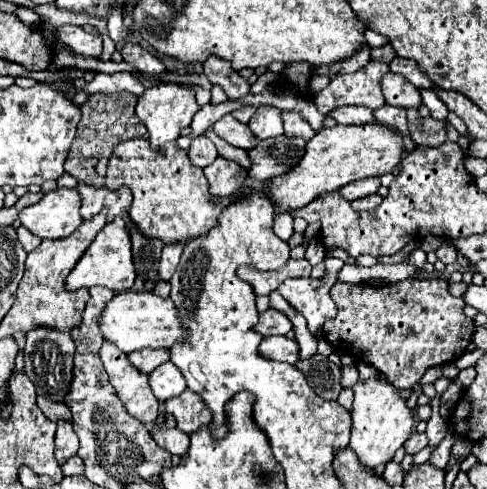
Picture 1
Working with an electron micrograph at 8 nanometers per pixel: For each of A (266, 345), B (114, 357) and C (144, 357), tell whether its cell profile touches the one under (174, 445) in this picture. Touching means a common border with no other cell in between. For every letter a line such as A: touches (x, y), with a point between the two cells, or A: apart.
A: apart
B: touches (156, 420)
C: apart

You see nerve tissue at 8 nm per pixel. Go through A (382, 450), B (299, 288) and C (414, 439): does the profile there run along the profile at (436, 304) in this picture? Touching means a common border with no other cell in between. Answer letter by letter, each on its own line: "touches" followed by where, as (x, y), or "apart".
A: touches (393, 385)
B: touches (334, 304)
C: apart

